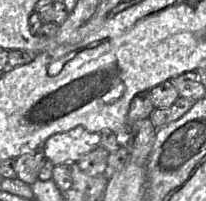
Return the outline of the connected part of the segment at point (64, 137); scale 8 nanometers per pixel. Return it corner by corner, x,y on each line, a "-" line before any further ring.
83,126
57,133
43,144
45,158
53,165
78,162
84,155
100,145
101,134
92,133

